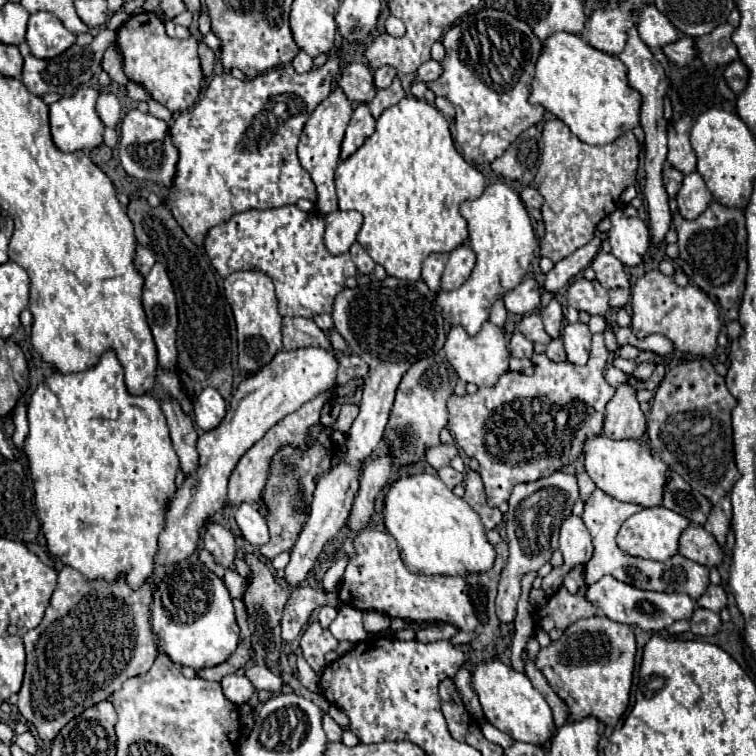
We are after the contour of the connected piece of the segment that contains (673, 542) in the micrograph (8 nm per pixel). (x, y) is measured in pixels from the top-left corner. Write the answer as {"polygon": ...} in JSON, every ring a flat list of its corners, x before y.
{"polygon":[[655,506,655,508,645,508,637,514,633,514,631,518,627,518,617,534,617,546,635,558,645,558,645,560,657,560,657,562,665,562,671,556,677,554,677,546,679,546,679,536,681,532,689,526,689,520,665,506]]}

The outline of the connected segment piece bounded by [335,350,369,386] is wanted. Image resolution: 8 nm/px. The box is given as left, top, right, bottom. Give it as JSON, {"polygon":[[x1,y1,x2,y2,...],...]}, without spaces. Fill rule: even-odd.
{"polygon":[[335,350,335,356,339,360,339,370,337,370,337,386,339,384,345,384,349,382,351,378,365,378,367,372,369,372,369,366,357,356,357,354,351,354,351,356,345,356,341,352]]}

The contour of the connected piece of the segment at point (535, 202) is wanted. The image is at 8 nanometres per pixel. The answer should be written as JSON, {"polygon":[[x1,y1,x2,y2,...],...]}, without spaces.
{"polygon":[[533,186,523,188,521,200,525,202,527,208,541,208,541,204,543,204,543,196,541,196,541,194,537,192,537,188,533,188]]}

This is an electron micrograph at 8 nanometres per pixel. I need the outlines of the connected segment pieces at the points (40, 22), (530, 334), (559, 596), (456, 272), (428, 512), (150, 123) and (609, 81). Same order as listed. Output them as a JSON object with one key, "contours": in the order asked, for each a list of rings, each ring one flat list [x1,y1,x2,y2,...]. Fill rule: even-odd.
{"contours":[[[35,12,27,22,27,44,35,58,55,58,75,42,63,22,51,12]],[[531,312,531,314,525,314,519,324,517,324,517,330,521,334,525,334,525,338,529,338,531,342,541,342,541,344,549,344,551,338,547,336,547,332,543,330,543,324,541,324,541,318,537,312]],[[559,588,555,592,555,596,549,598,545,608,541,608,537,612,537,626,545,628,545,630,559,626,561,630,565,630,567,626,571,626,579,618,595,616,597,606,587,602,583,596,585,596,585,590,571,594,565,588]],[[461,244,457,246,451,254,449,254,449,262,443,270,443,276,441,276,441,292,449,292,449,290,455,290,457,286,463,284,463,280,469,278,471,270,475,266,475,254,473,250,467,246,467,244]],[[429,472,401,476,389,486,385,496,385,526,397,540,405,562,421,574,483,574,495,564,497,554,487,540,479,514]],[[133,108,127,112,127,116,121,122,119,158,129,176,135,176,139,180,149,180,149,182,169,188,173,184,173,178,177,172,179,152,173,146,173,140,169,136,169,126,165,120,159,120,151,114,145,114,145,112,139,112,137,108]],[[555,34,543,44,529,102,545,106,585,144,609,144,617,140,639,126,641,114,641,96,629,86,623,62,617,56,595,50,575,34]]]}

